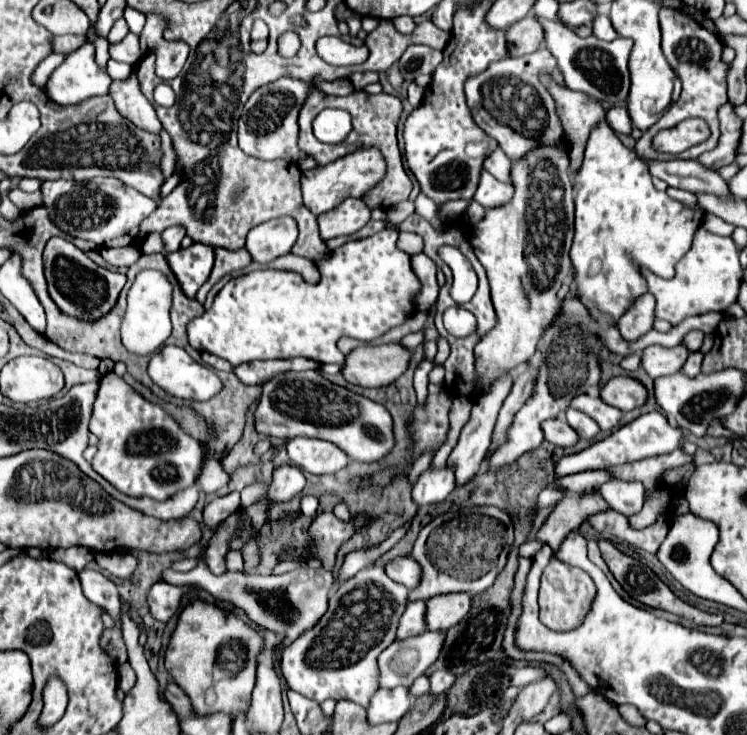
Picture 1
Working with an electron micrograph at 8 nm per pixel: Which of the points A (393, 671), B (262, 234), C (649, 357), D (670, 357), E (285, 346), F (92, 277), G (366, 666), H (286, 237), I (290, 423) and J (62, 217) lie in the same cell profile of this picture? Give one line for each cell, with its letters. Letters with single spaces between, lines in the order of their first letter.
A
B H
C D
E
F
G
I
J

